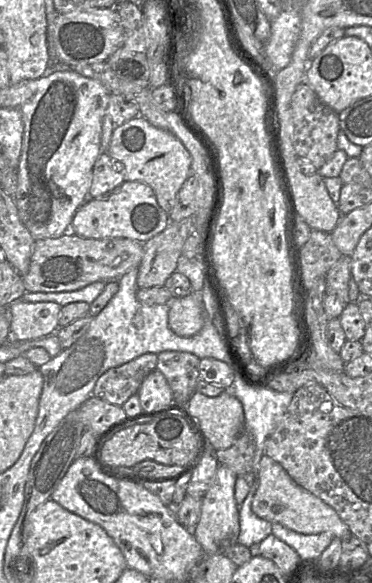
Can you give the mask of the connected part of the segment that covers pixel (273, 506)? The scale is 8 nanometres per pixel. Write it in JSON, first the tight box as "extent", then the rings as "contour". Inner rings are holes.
{"extent":[251,454,353,539],"contour":[[[264,454],[259,462],[259,485],[251,508],[258,517],[271,523],[279,523],[301,534],[330,532],[340,539],[349,539],[353,536],[349,527],[332,507],[299,486],[278,462]]]}

